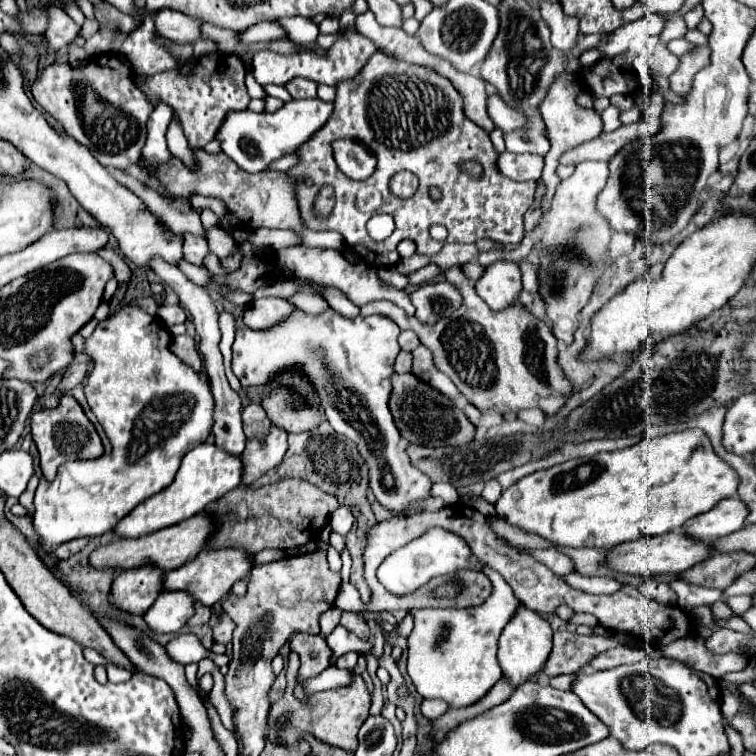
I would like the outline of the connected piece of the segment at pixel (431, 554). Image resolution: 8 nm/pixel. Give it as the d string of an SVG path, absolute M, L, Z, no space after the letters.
M430 528L420 538L386 557L378 568L378 580L386 586L386 590L402 596L424 586L432 576L440 576L442 572L456 572L458 568L480 568L480 564L460 536L442 528Z

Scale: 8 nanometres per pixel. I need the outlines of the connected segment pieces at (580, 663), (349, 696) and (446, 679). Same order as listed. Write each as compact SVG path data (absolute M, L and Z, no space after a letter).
M556 632L554 648L544 666L544 674L548 676L574 674L586 664L590 664L598 654L634 642L636 638L632 634L614 634L612 638L600 638L600 636L580 636L572 632Z
M290 654L288 660L290 660L288 668L286 668L288 686L286 686L284 696L276 704L272 704L272 710L270 710L270 716L268 716L268 724L270 724L268 738L274 740L274 742L294 744L298 738L302 738L304 732L310 732L316 738L320 738L320 740L324 740L332 746L340 746L344 750L354 752L358 748L356 734L358 734L362 722L368 718L368 710L370 710L370 692L366 688L366 682L362 680L362 676L352 674L350 686L316 692L306 702L298 702L298 698L294 698L298 662L294 662L292 654Z
M482 568L482 572L494 586L494 592L482 606L468 610L412 610L414 630L408 636L408 676L412 678L418 694L424 698L442 698L450 704L450 708L474 704L502 678L496 662L498 638L520 606L512 588L496 570Z

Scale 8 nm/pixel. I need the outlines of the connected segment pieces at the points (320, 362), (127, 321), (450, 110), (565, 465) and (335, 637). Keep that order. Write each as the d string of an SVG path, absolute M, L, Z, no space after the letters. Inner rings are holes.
M334 310L324 312L322 316L310 316L306 312L296 312L290 318L286 318L282 324L274 326L272 330L252 330L252 328L238 328L236 340L232 344L232 372L238 376L242 386L264 386L270 378L274 378L278 372L290 366L300 366L304 374L312 380L320 394L320 406L324 408L326 420L330 426L350 438L356 446L362 458L368 462L368 474L370 474L370 488L376 494L378 502L384 508L390 508L398 514L406 512L406 506L410 502L430 496L430 478L422 474L418 468L412 466L410 456L406 454L406 448L400 444L400 432L392 420L392 414L388 410L388 396L390 396L390 376L394 374L394 358L400 352L398 346L398 326L386 318L386 316L356 316L356 318L344 318Z
M126 304L120 312L112 314L100 322L90 338L84 342L84 354L92 358L94 368L86 378L86 398L100 420L102 428L112 445L112 454L96 460L74 460L64 462L52 482L40 478L34 502L36 512L32 516L34 532L38 536L38 548L46 554L54 546L82 538L82 536L102 536L110 532L134 506L138 506L148 496L170 486L180 462L188 450L202 444L212 428L212 406L214 398L210 392L208 376L196 374L186 366L172 350L172 336L160 318L150 316L144 308Z
M376 52L354 80L340 82L336 86L334 114L314 136L310 136L308 142L304 142L296 150L296 156L298 156L298 164L294 168L290 168L286 174L290 176L290 180L294 184L296 200L298 200L298 208L300 208L300 216L302 216L304 224L310 230L336 230L336 232L340 232L344 236L346 244L354 252L358 252L358 256L364 258L366 264L376 266L376 268L378 266L394 266L398 262L396 246L404 238L414 240L416 254L434 256L436 252L440 252L442 244L432 240L428 234L428 228L432 224L444 224L448 228L448 242L472 244L480 238L494 238L496 242L502 242L502 244L518 244L524 236L524 214L532 206L532 200L534 200L532 192L536 192L535 181L516 182L516 180L510 180L510 178L500 174L500 170L496 166L498 154L492 148L488 132L464 116L462 98L446 78L438 76L430 68L400 62L384 52ZM336 138L356 138L376 154L378 164L376 164L376 170L370 178L350 180L344 172L340 172L340 168L334 162L332 146L330 146L332 140L336 140ZM466 158L478 160L484 166L482 178L474 180L474 178L468 178L466 174L460 172L458 162L466 160ZM400 170L410 170L420 178L418 192L408 200L396 198L388 190L390 176L400 172ZM306 178L312 178L312 182L314 182L312 188L304 184ZM322 184L332 184L334 194L336 194L336 206L334 206L330 218L326 218L326 222L318 222L316 218L312 218L312 198ZM430 186L438 186L442 190L442 200L434 202L428 196ZM374 214L390 214L396 222L394 234L390 238L386 238L384 242L374 242L366 232L366 222Z
M680 430L680 432L674 432L674 434L668 434L668 436L660 436L660 438L644 438L640 440L638 444L630 446L630 448L624 448L624 450L616 450L616 452L602 452L602 454L596 454L596 456L590 456L590 458L578 458L578 460L568 460L568 462L562 462L558 466L552 466L548 470L538 470L530 476L524 476L520 478L518 482L514 482L510 488L506 488L500 496L500 500L496 502L496 514L506 520L508 524L512 526L518 526L522 528L524 532L530 532L530 534L538 534L542 538L546 538L548 542L552 542L554 546L572 546L572 548L598 548L598 550L608 550L616 544L622 544L622 542L630 542L630 540L636 540L636 538L644 538L644 536L660 536L660 534L666 534L670 530L676 530L680 528L688 518L692 516L698 516L706 510L710 510L716 502L720 502L722 498L730 498L736 494L736 486L738 486L738 476L734 474L734 470L724 462L720 460L712 446L710 446L710 440L706 438L706 434L702 430Z
M338 626L328 638L326 638L326 642L328 642L328 646L330 646L330 650L332 650L332 658L330 658L330 664L334 666L336 664L336 660L342 656L342 654L346 654L346 652L350 652L350 650L356 650L356 652L366 652L366 648L370 648L370 644L366 642L366 640L360 640L354 632L350 632L350 630L346 630L346 628L342 628L342 626Z

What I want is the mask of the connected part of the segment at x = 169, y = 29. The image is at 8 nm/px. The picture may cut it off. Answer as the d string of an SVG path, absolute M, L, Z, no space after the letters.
M165 8L150 12L150 18L154 20L156 32L166 36L168 40L192 42L196 56L216 50L214 42L206 42L200 38L200 22L190 16L184 16L180 12L172 12L172 9Z

